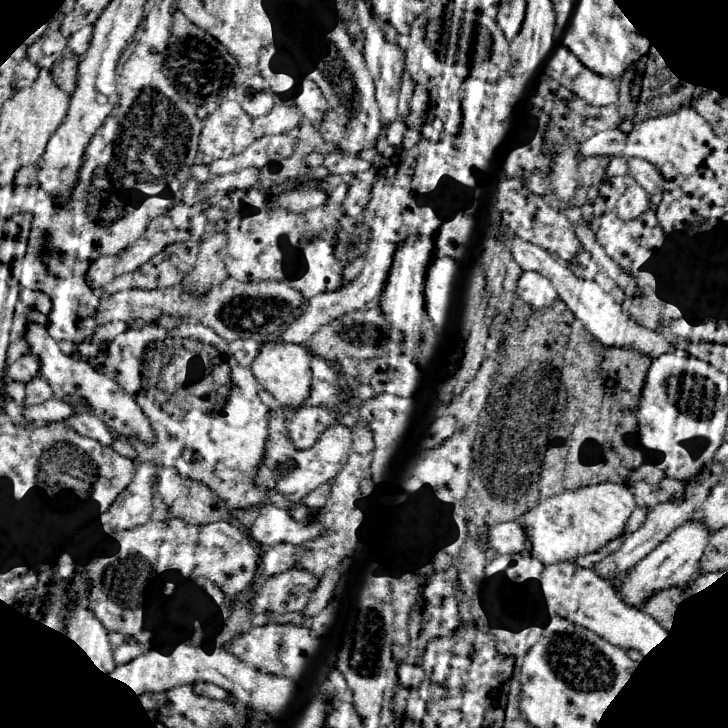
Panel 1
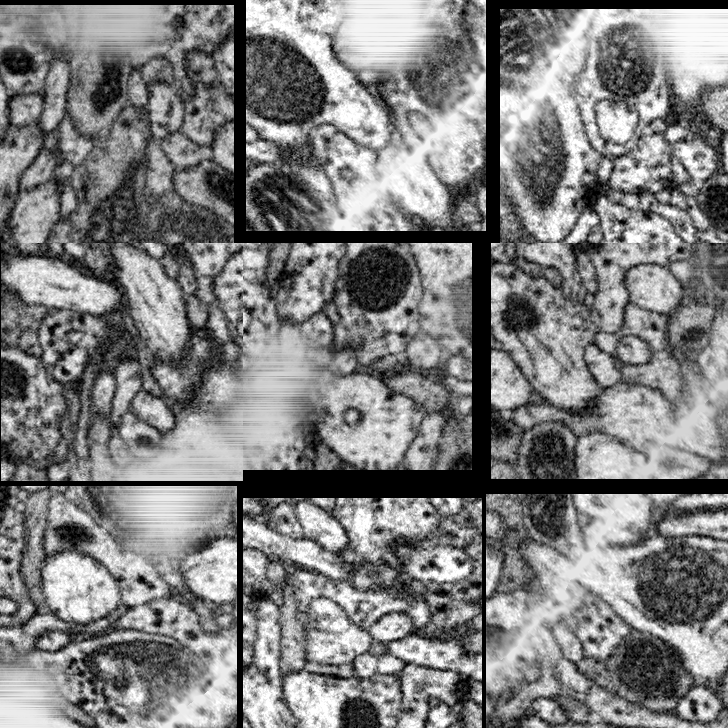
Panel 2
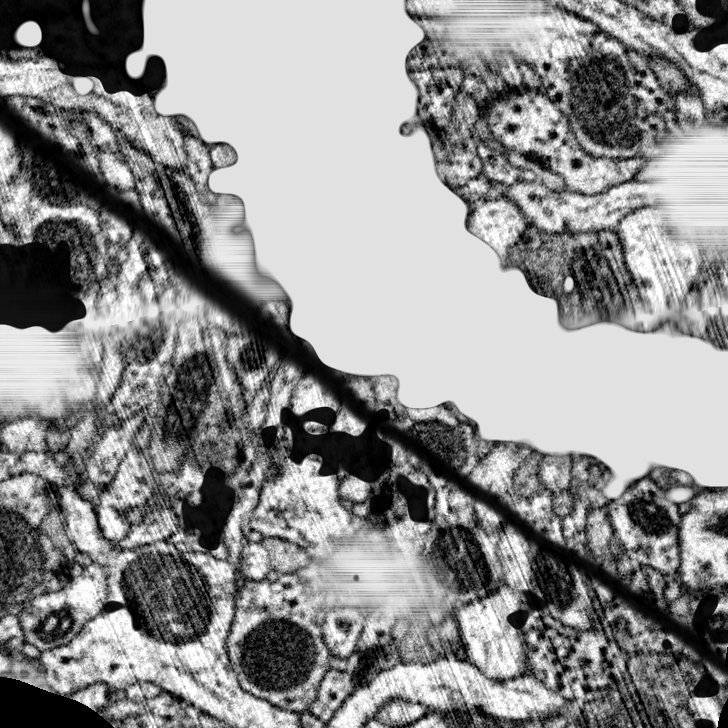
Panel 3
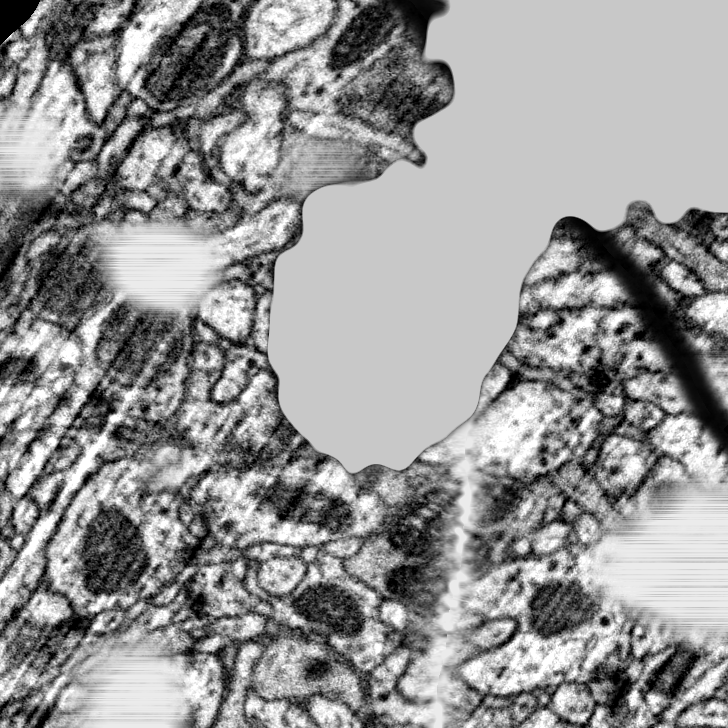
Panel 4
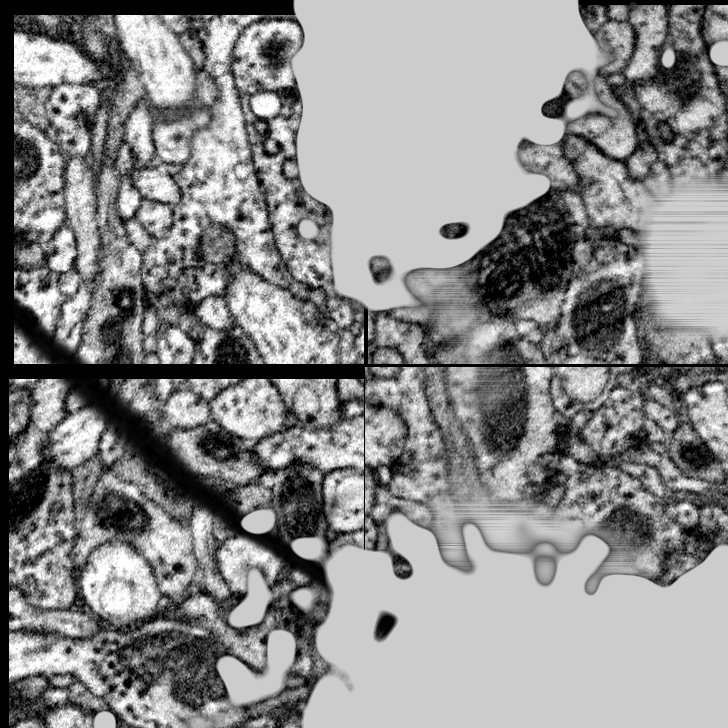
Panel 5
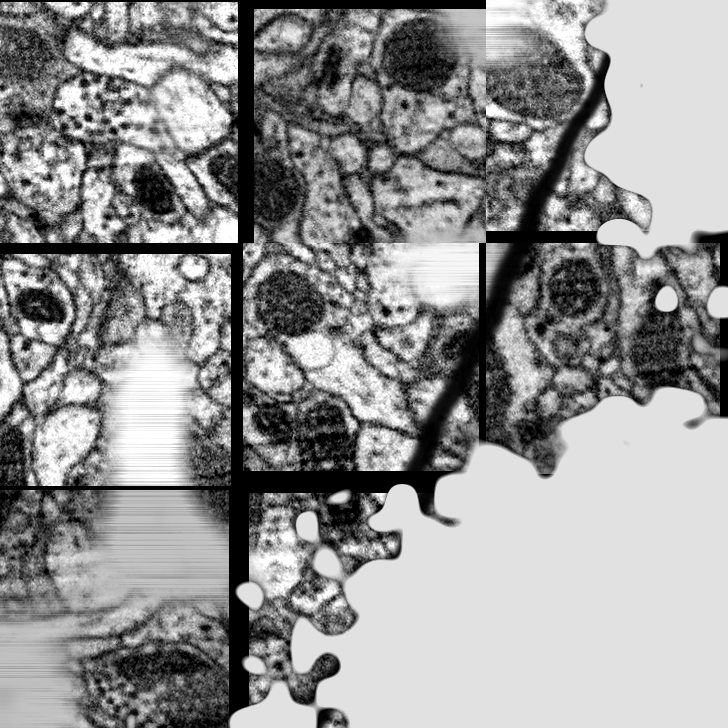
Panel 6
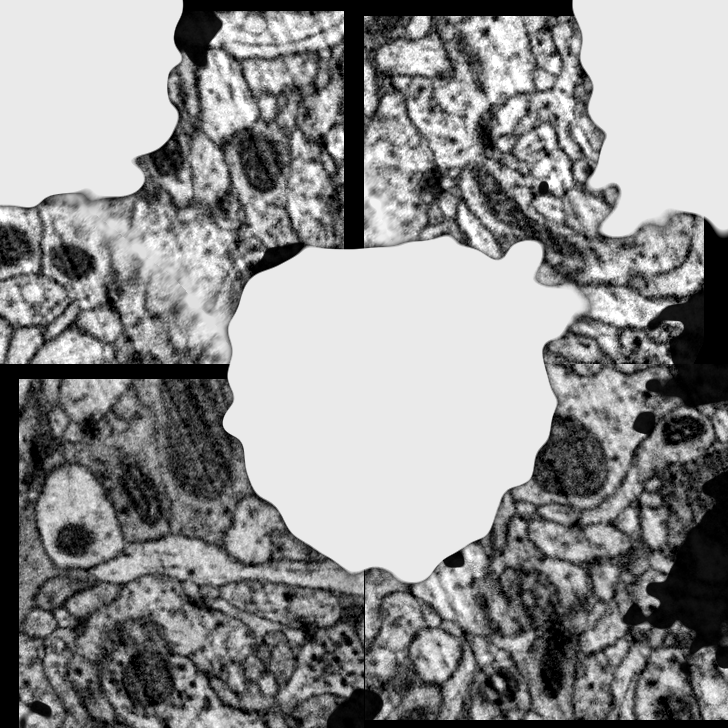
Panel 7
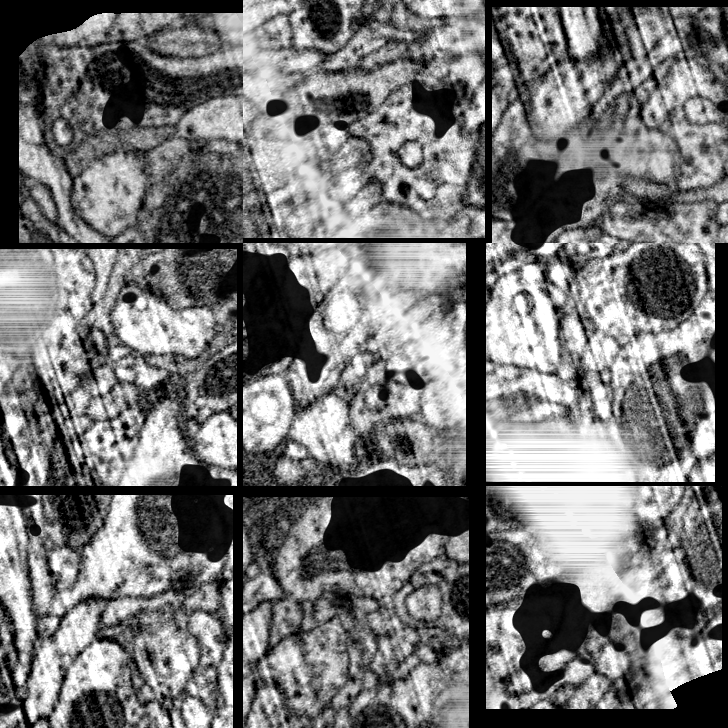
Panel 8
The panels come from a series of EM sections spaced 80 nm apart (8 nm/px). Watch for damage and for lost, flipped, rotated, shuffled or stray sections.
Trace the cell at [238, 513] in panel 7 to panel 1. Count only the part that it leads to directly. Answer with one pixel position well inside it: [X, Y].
[538, 293]

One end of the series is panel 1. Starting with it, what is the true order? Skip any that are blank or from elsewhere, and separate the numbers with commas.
1, 7, 3, 6, 8, 2, 5, 4

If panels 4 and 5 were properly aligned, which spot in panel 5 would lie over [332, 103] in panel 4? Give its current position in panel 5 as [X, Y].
[185, 508]

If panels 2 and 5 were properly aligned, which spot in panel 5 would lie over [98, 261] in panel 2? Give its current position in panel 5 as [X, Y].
[111, 37]

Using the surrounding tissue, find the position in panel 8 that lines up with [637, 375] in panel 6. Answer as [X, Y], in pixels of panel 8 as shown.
[419, 673]

